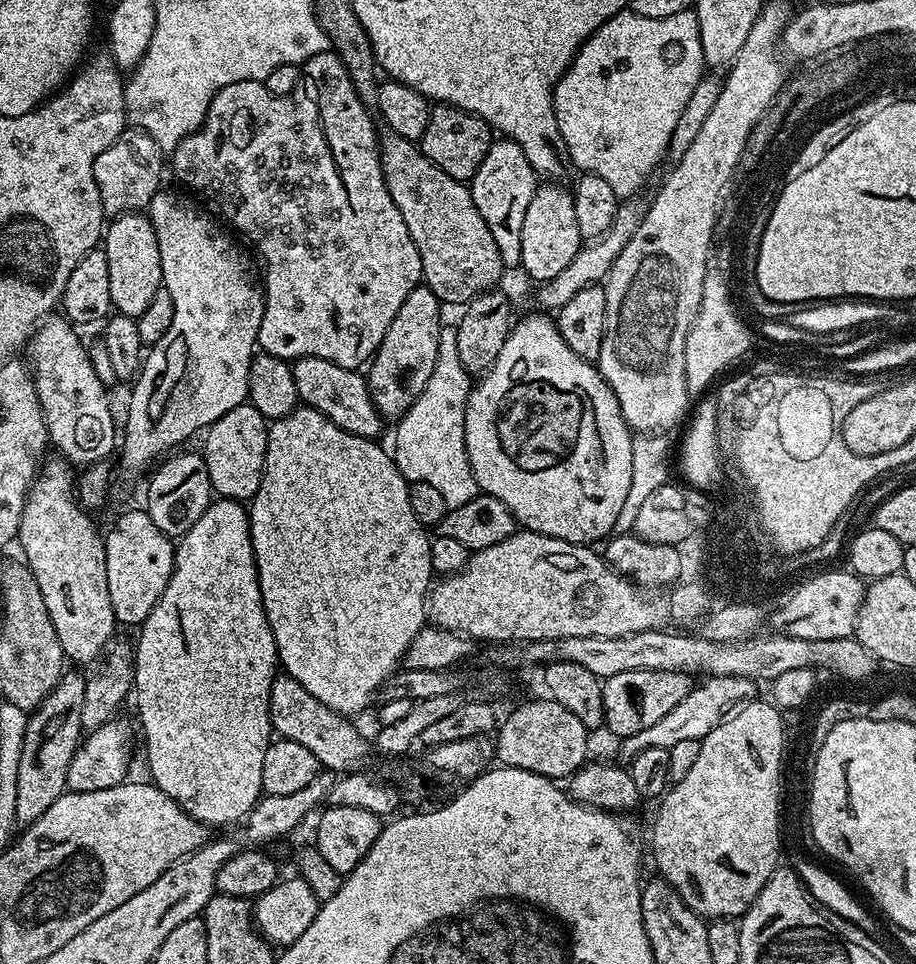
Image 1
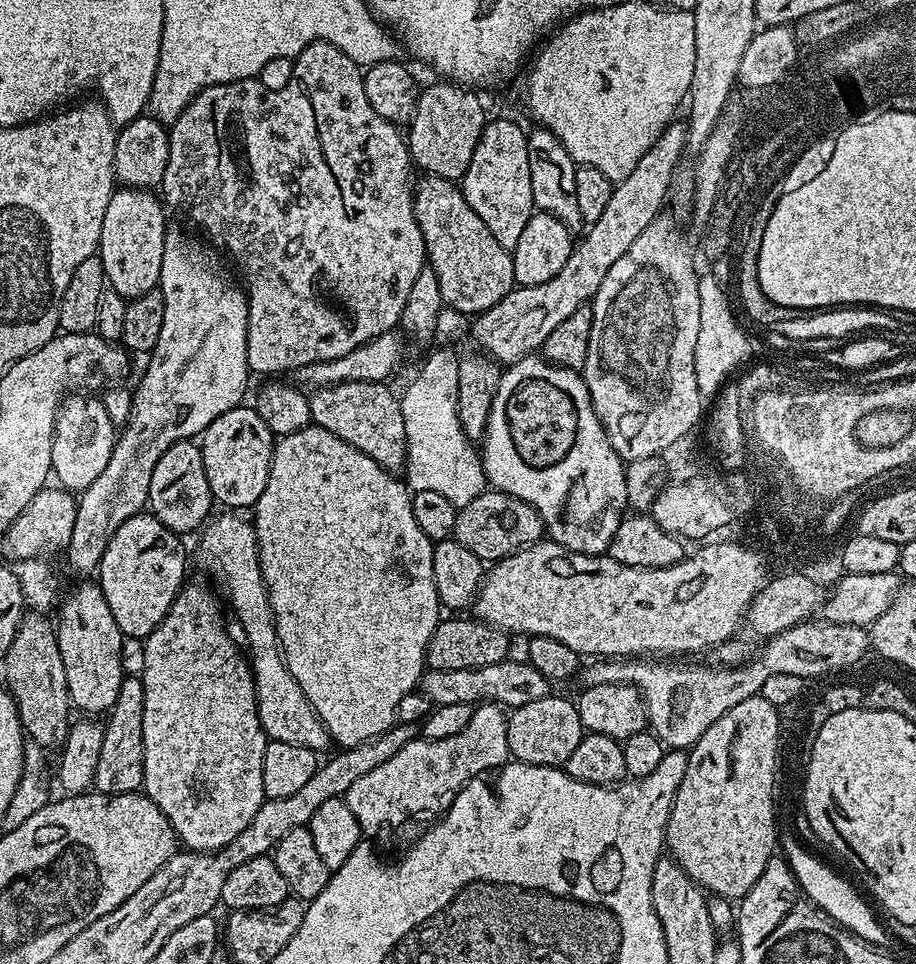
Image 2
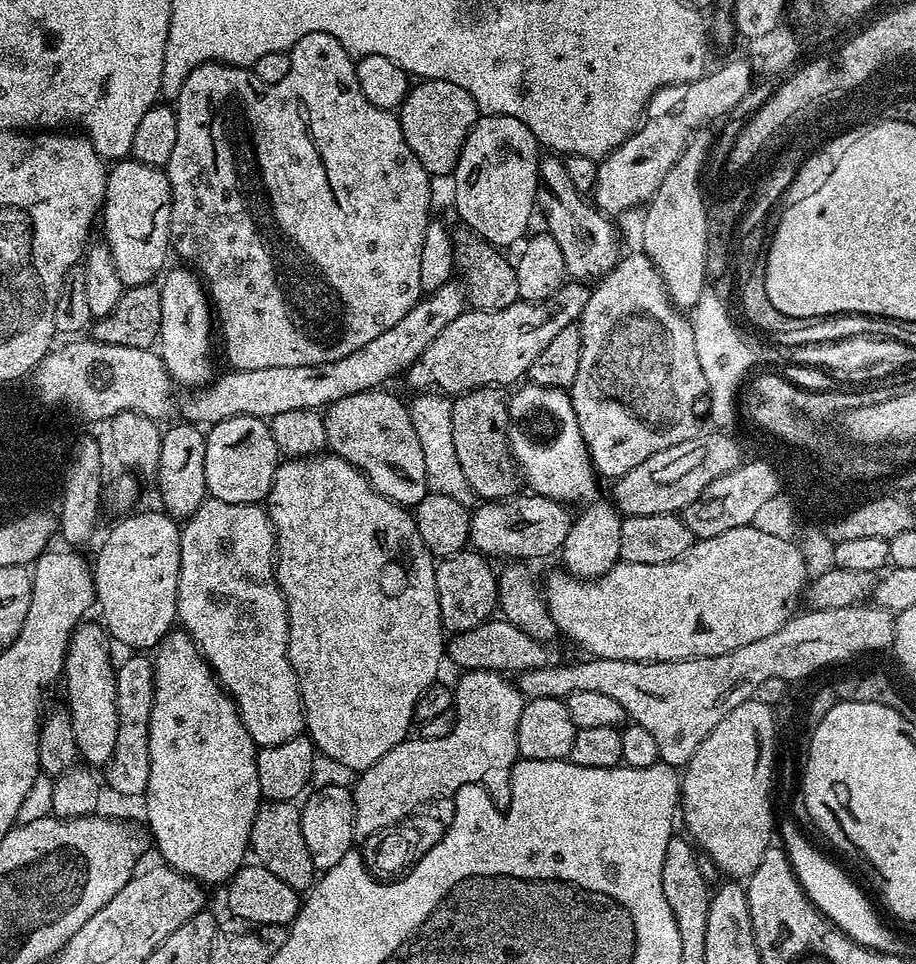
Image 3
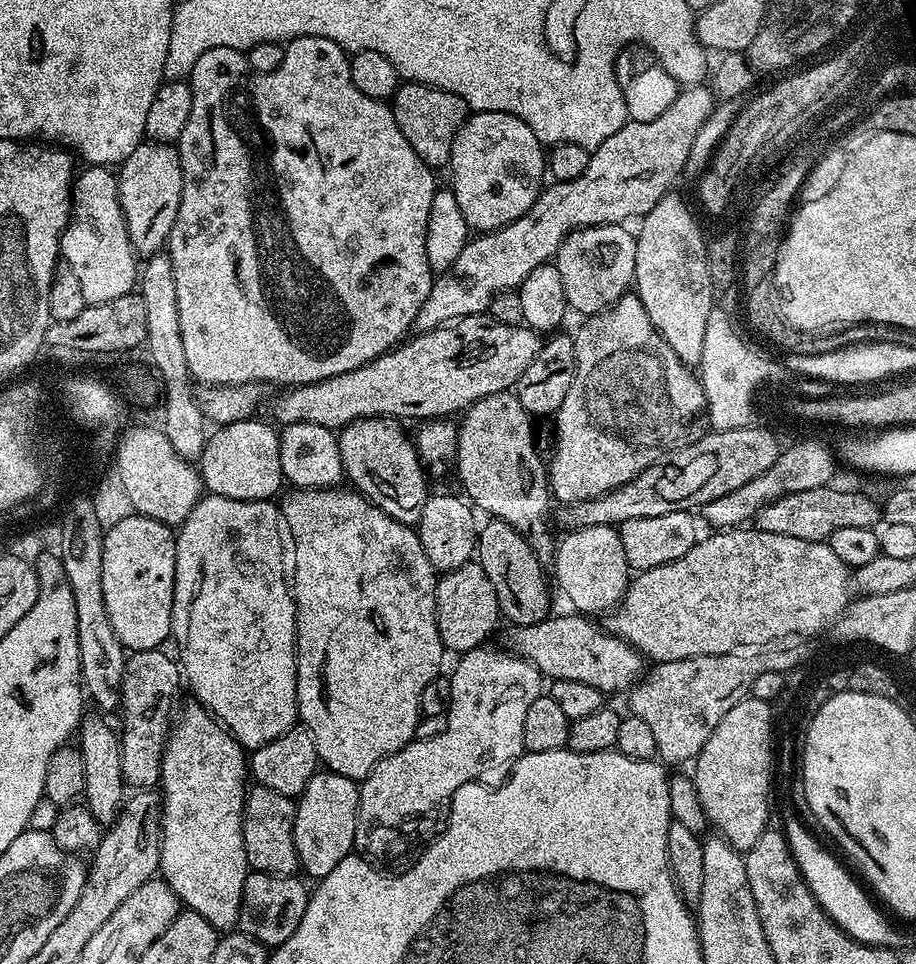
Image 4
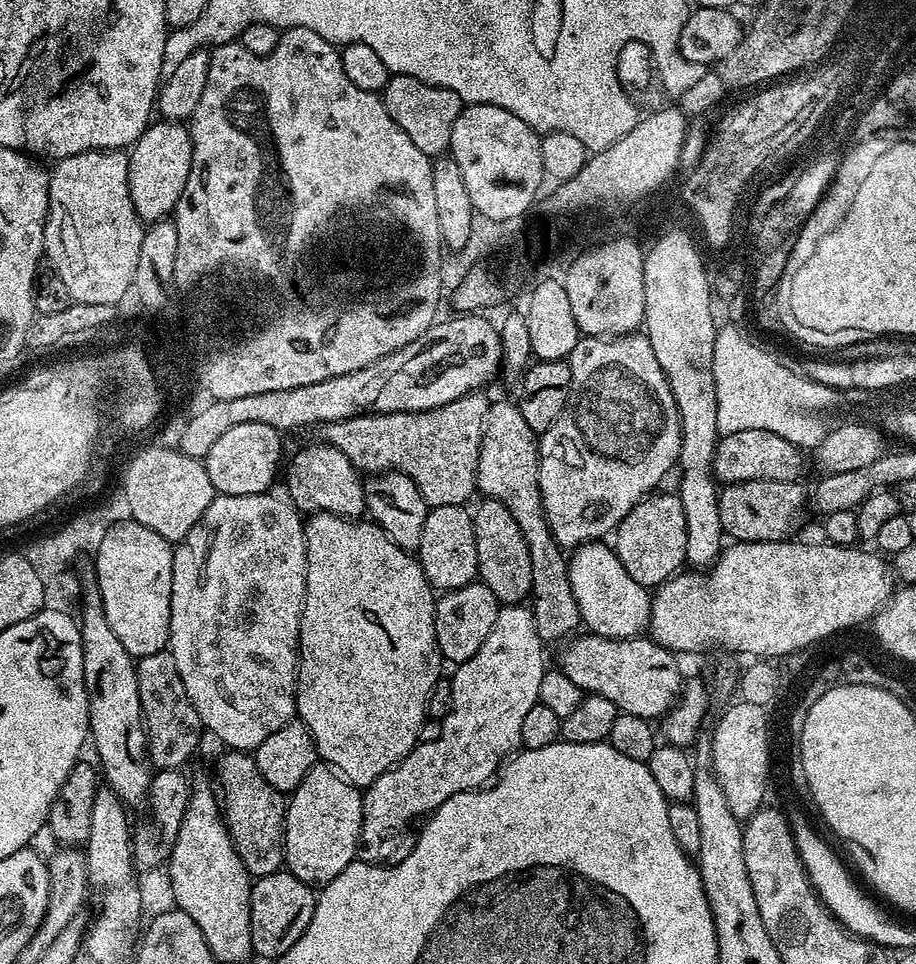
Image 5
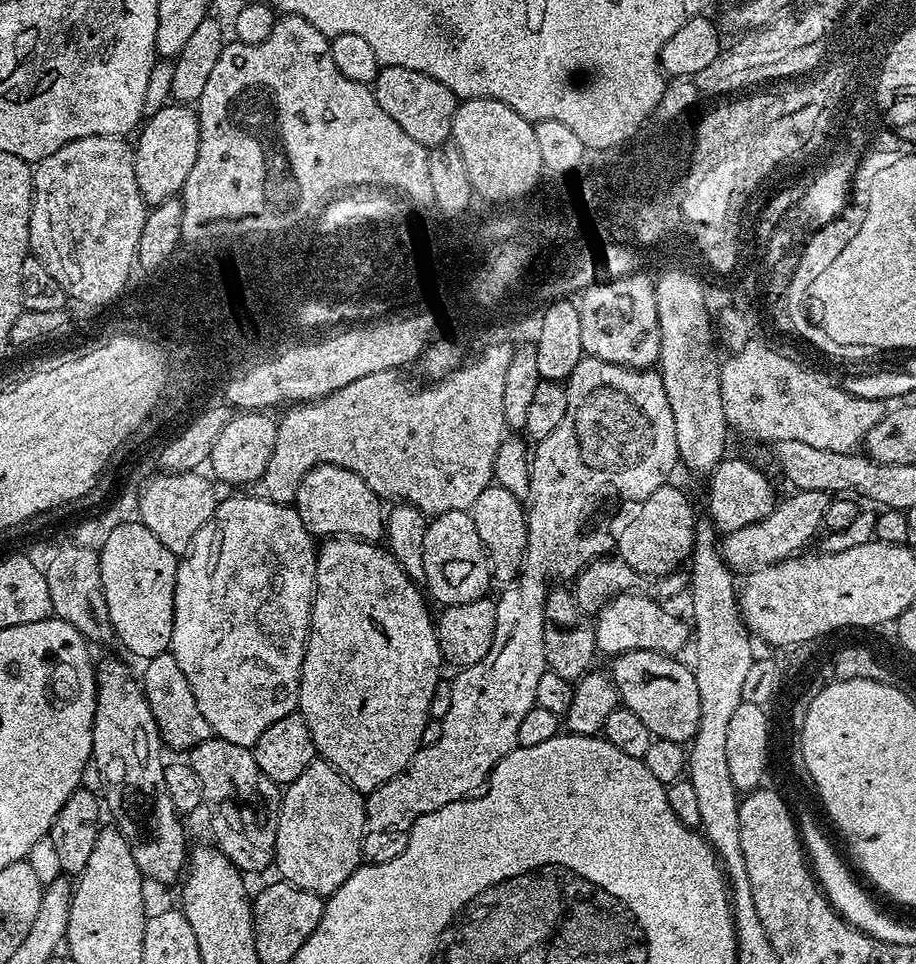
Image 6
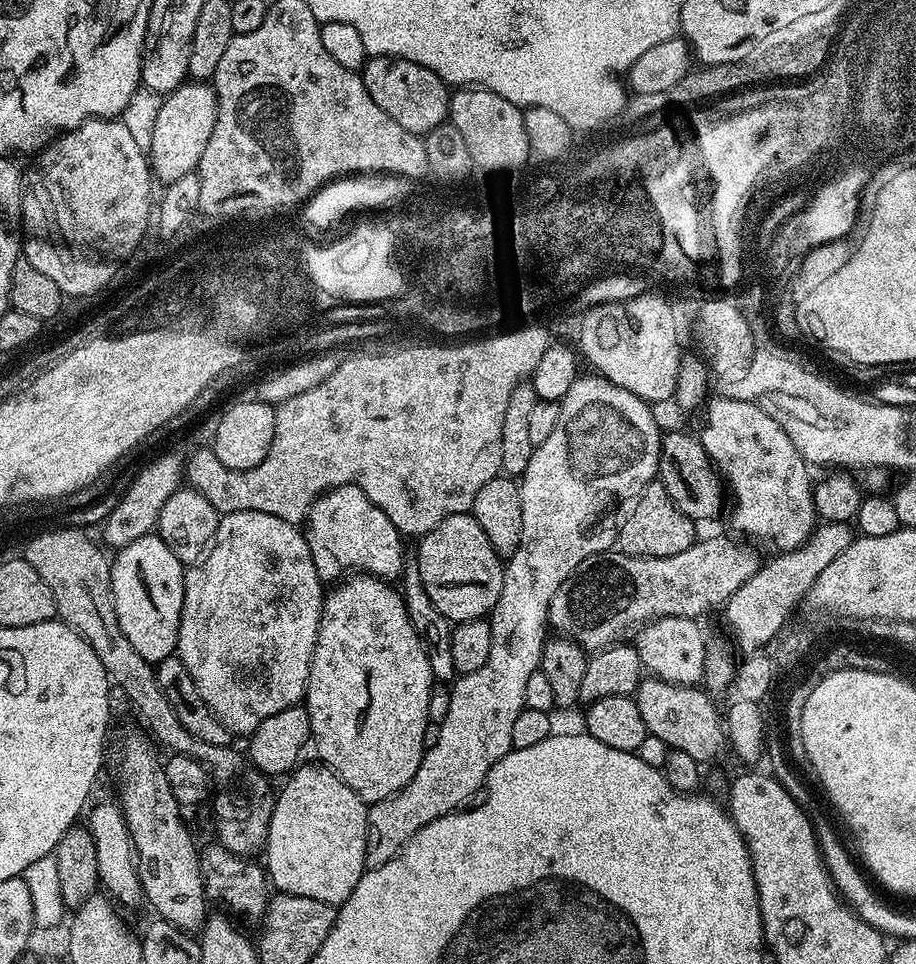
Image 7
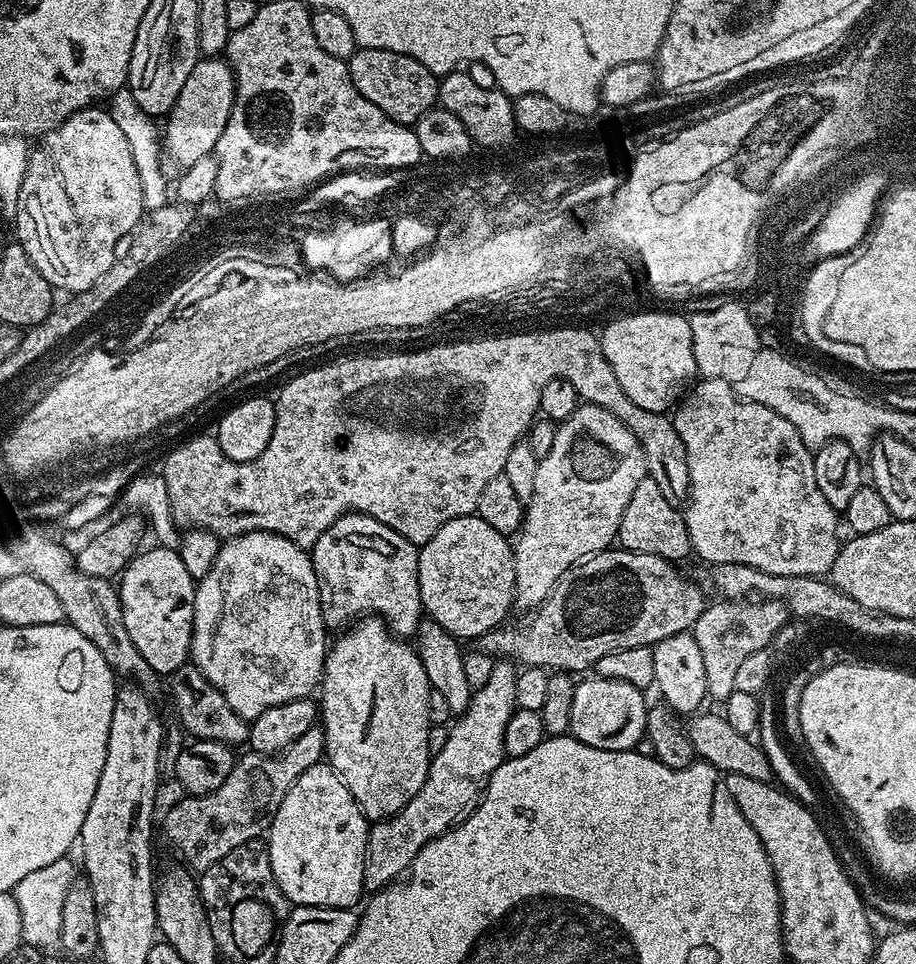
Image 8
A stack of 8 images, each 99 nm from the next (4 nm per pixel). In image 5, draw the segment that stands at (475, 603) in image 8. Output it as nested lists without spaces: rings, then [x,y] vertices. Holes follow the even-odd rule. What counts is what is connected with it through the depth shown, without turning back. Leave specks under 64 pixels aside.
[[[458,504],[431,509],[422,526],[418,559],[429,584],[441,593],[473,583],[478,576],[478,546],[474,538],[472,512]]]

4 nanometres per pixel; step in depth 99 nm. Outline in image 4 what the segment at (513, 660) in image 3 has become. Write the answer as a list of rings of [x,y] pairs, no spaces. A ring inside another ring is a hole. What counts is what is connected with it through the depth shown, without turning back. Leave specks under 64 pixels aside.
[[[584,614],[572,616],[549,615],[537,624],[521,624],[511,629],[508,640],[515,655],[529,660],[540,672],[541,677],[553,680],[584,682],[599,692],[623,693],[641,679],[646,668],[645,657],[631,648],[624,640],[609,634],[603,627],[595,628]]]

